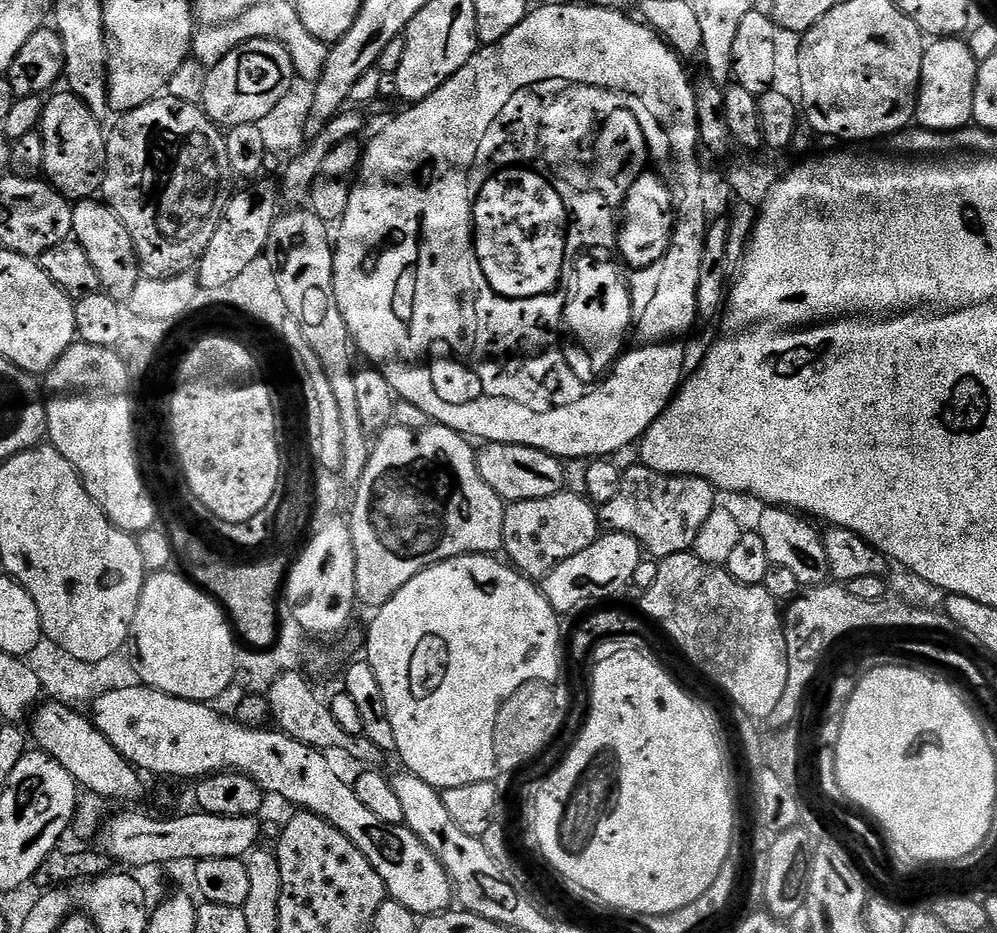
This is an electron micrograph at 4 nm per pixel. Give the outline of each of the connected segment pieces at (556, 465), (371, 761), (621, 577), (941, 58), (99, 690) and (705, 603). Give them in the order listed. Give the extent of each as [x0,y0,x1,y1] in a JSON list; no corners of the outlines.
[[478,443,565,503],[268,670,385,770],[542,531,642,618],[915,38,978,134],[26,638,141,708],[639,550,788,722]]

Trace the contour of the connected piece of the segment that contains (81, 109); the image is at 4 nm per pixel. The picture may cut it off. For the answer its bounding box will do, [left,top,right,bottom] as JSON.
[42,90,107,202]

